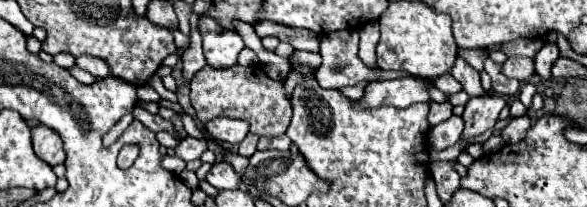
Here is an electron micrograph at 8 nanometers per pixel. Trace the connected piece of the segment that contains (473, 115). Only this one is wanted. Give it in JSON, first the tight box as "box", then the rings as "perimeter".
{"box":[462,94,508,138],"perimeter":[[[492,94],[470,98],[468,104],[466,104],[466,108],[464,108],[464,114],[462,114],[462,118],[466,122],[462,138],[480,136],[482,132],[494,128],[494,124],[498,122],[500,110],[506,104],[508,102],[502,96],[492,96]]]}

